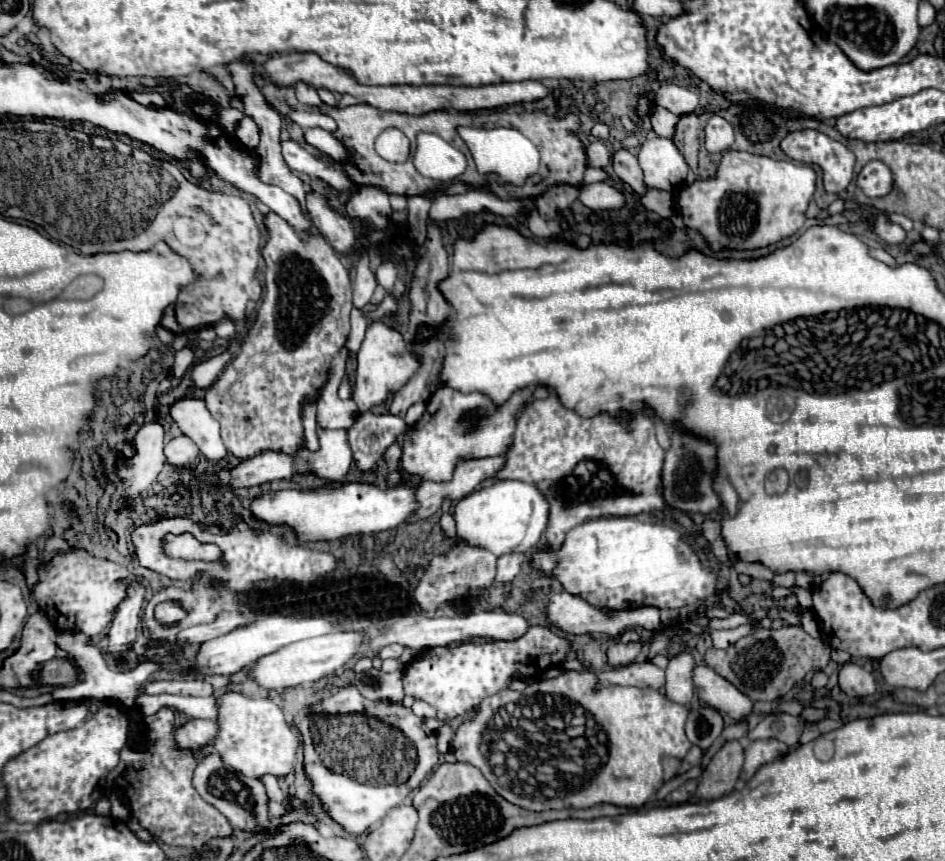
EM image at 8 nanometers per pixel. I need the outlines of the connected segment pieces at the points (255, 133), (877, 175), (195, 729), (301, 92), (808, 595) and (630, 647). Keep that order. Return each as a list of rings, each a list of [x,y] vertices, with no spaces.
[[[246,117],[246,119],[240,123],[240,127],[234,131],[232,137],[234,137],[238,143],[242,143],[246,149],[254,151],[259,143],[259,131],[255,122],[252,121],[252,117]]]
[[[870,161],[858,175],[858,187],[868,197],[882,197],[892,191],[892,173],[880,161]]]
[[[192,719],[186,725],[178,727],[176,743],[182,749],[200,749],[208,741],[212,741],[218,733],[218,725],[212,719]]]
[[[298,81],[298,85],[296,85],[296,97],[298,97],[298,101],[302,101],[308,107],[318,107],[320,105],[318,93],[316,93],[316,89],[310,83]]]
[[[793,586],[791,588],[794,596],[796,597],[798,603],[807,609],[811,609],[813,605],[812,592],[811,590],[802,589],[798,586]]]
[[[616,643],[606,651],[608,657],[608,665],[610,667],[622,667],[622,665],[630,665],[636,657],[638,651],[642,649],[642,643]]]

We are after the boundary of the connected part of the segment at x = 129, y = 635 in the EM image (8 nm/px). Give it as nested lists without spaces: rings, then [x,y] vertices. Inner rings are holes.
[[[136,577],[122,579],[122,583],[126,583],[126,599],[122,599],[122,603],[118,603],[114,611],[108,639],[110,639],[110,651],[122,655],[128,667],[136,667],[138,661],[130,649],[130,643],[136,639],[140,611],[146,601],[146,587]]]

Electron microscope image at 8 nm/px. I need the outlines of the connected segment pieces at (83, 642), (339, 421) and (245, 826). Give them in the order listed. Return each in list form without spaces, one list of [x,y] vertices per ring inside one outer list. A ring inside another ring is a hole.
[[[58,631],[58,647],[64,649],[68,653],[68,657],[74,661],[74,665],[86,675],[82,683],[70,687],[68,691],[64,689],[64,693],[54,693],[52,697],[56,701],[86,701],[86,699],[98,699],[98,701],[104,701],[104,703],[110,703],[110,701],[118,701],[122,703],[126,709],[134,707],[134,699],[138,697],[138,691],[142,691],[144,683],[150,681],[150,677],[160,669],[158,665],[154,663],[142,663],[140,667],[128,671],[128,673],[114,673],[112,669],[108,669],[104,657],[100,655],[100,651],[90,645],[90,637],[82,635],[82,633],[76,633],[76,631]]]
[[[340,349],[340,353],[332,361],[328,381],[326,381],[326,385],[324,385],[322,393],[320,393],[318,403],[316,403],[316,407],[318,407],[318,411],[316,411],[318,427],[348,429],[356,421],[356,417],[360,413],[354,401],[338,399],[338,387],[340,387],[340,381],[344,377],[346,357],[348,357],[348,351]]]
[[[212,753],[202,763],[198,763],[194,771],[194,789],[204,801],[214,805],[234,829],[250,833],[268,833],[268,805],[264,785],[258,779],[246,779],[246,775],[234,771],[218,757],[218,753]]]

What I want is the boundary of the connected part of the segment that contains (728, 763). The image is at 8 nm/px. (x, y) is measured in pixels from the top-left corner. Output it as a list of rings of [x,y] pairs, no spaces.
[[[728,741],[706,765],[696,797],[702,801],[718,799],[734,789],[744,763],[744,749],[738,741]]]

